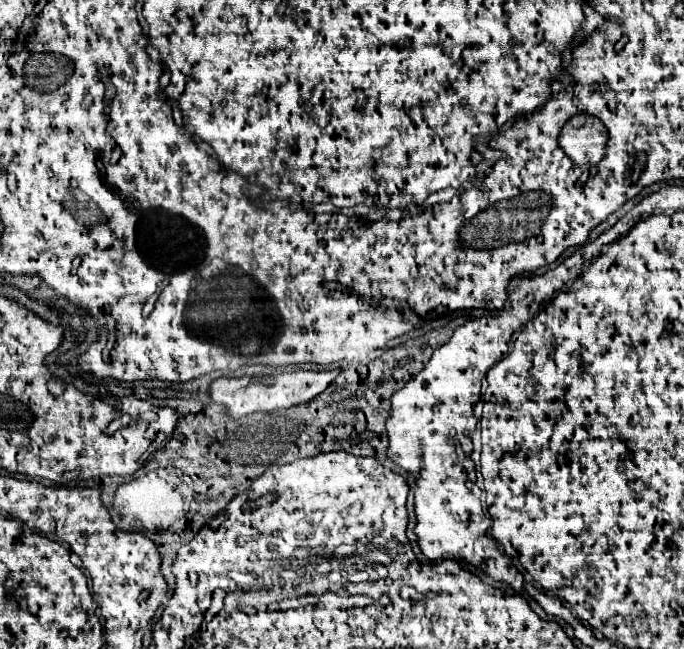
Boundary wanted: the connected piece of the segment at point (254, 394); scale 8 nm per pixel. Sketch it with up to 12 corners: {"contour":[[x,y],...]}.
{"contour":[[291,371],[271,385],[217,379],[211,399],[229,417],[307,403],[337,371]]}

